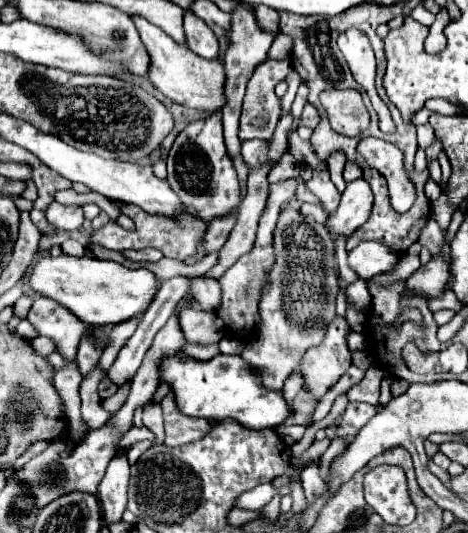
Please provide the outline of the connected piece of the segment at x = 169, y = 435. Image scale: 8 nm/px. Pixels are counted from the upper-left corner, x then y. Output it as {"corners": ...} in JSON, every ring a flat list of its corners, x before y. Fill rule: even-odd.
{"corners":[[171,394,163,398,163,420,165,420,165,444,167,446,183,446,201,438,211,428,211,420,203,418,187,418,175,410,175,402]]}

